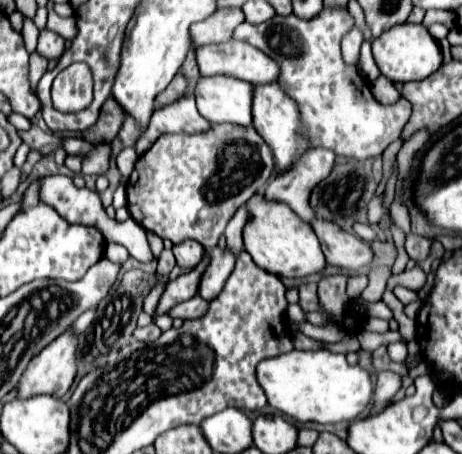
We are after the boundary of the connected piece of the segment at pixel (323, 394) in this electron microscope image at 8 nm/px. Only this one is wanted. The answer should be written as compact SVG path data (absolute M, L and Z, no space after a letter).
M290 351L260 361L256 369L260 387L268 397L268 405L286 413L300 423L354 423L370 405L374 383L362 365L350 365L346 355L320 351Z

